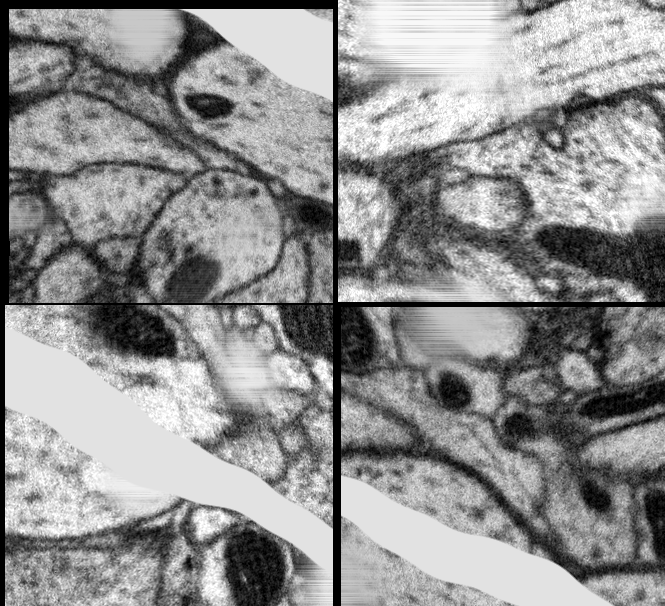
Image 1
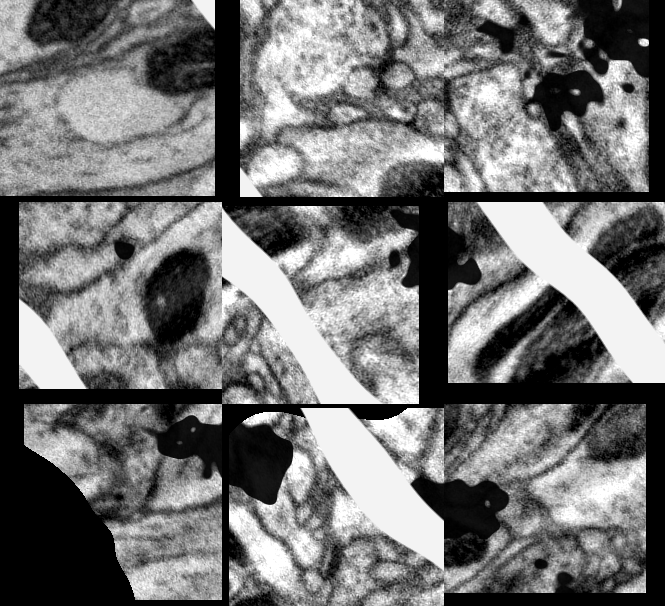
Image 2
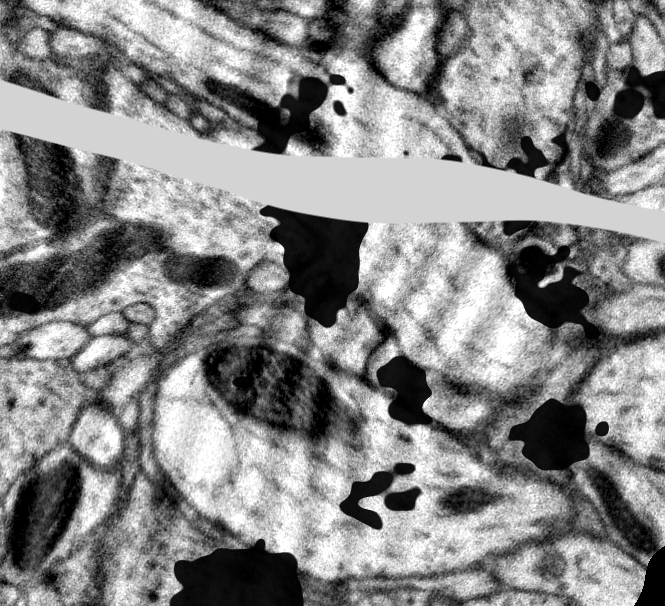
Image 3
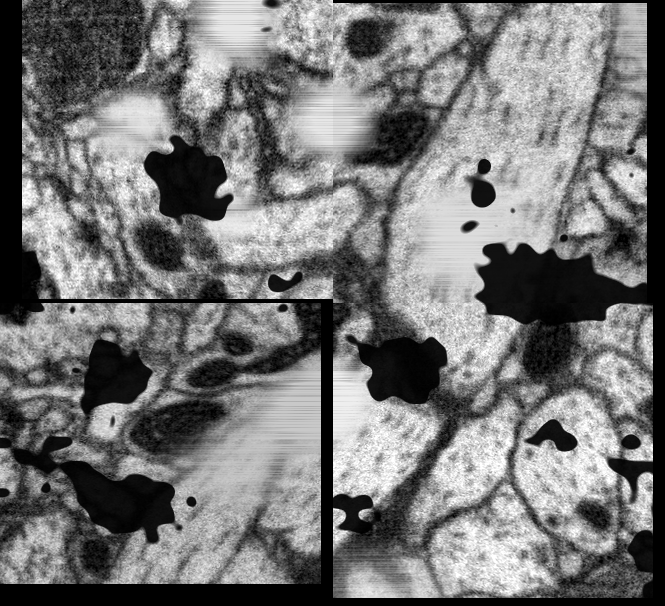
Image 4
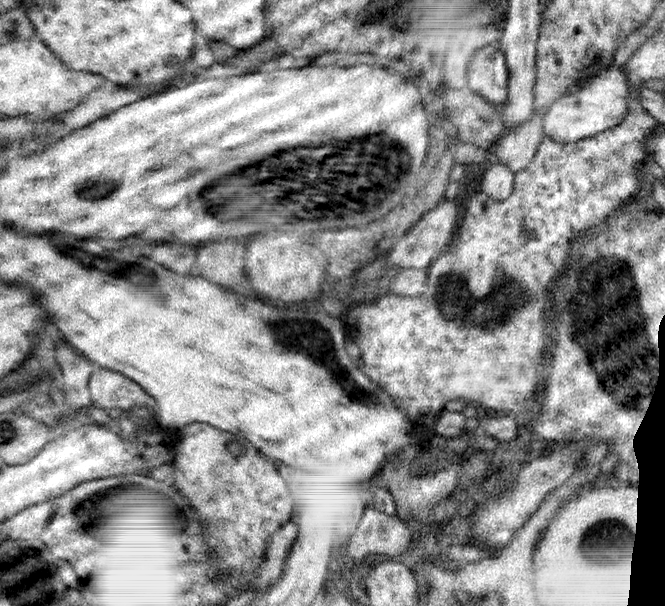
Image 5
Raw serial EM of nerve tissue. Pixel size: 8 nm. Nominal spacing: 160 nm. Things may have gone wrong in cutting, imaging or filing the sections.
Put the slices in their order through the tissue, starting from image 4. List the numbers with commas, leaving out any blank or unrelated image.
4, 1, 3, 5, 2

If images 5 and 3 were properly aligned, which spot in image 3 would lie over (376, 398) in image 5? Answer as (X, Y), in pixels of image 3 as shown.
(312, 149)

